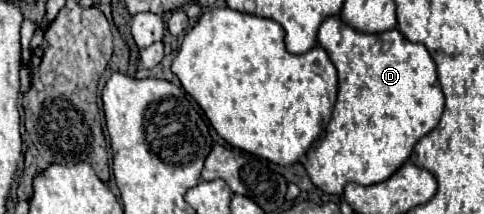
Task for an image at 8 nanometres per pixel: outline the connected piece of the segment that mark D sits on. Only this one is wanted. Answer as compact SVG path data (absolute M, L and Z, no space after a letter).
M331 16L321 24L317 40L339 72L339 94L331 122L307 150L305 170L311 182L325 194L343 196L343 188L349 182L369 186L391 178L405 164L415 142L439 124L445 98L437 82L435 62L427 48L423 44L409 42L397 28L381 34L361 34L347 26L341 18Z

